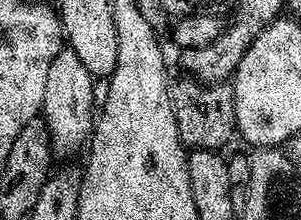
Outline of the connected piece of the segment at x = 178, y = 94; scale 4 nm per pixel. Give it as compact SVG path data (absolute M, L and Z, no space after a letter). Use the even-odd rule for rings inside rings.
M181 77L169 89L169 100L175 113L175 125L186 148L220 152L237 135L235 121L235 93L232 82L208 85L192 78Z

